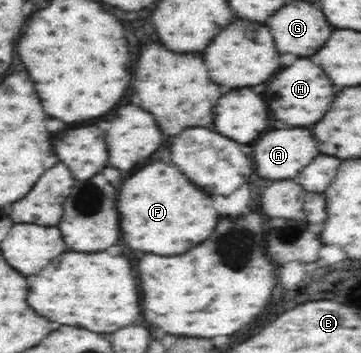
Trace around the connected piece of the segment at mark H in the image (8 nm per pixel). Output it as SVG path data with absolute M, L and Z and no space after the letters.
M297 59L291 67L279 71L267 91L265 91L265 97L267 97L267 103L273 111L273 115L279 119L279 121L285 121L287 125L293 125L293 127L307 127L307 125L313 125L317 123L331 107L333 99L335 99L335 85L329 81L327 73L317 65L313 63L311 59Z

